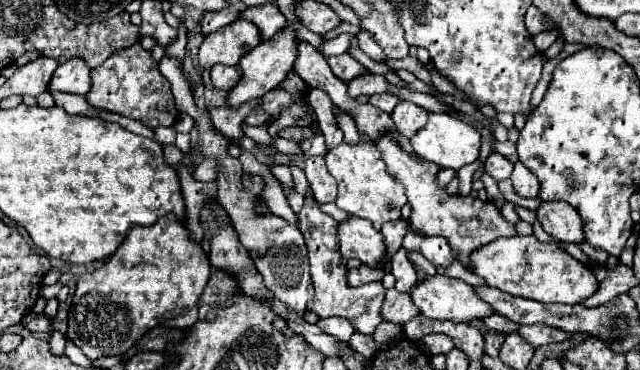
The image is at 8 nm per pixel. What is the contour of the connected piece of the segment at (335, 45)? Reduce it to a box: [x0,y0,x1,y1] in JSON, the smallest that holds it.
[321,34,351,56]

